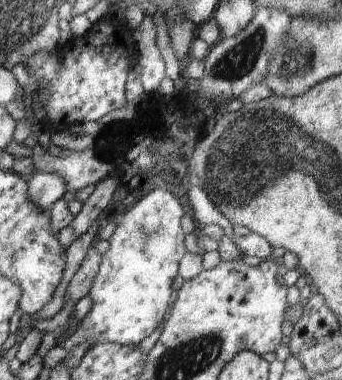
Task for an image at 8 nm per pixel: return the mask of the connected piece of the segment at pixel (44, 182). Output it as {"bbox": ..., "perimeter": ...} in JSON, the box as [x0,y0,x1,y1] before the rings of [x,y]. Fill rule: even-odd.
{"bbox":[27,173,67,212],"perimeter":[[[57,173],[31,174],[27,177],[27,183],[27,195],[31,203],[35,203],[35,207],[45,212],[49,212],[55,201],[59,201],[67,192],[63,177]]]}

